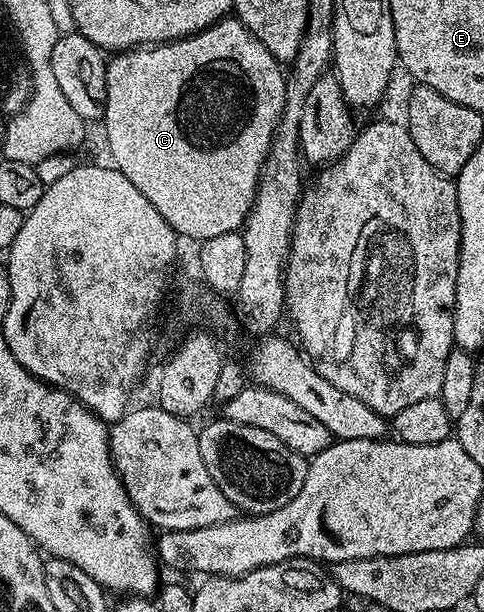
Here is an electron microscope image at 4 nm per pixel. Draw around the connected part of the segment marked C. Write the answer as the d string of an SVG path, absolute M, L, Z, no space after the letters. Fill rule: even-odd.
M234 17L214 23L209 29L201 33L191 35L188 39L178 39L175 43L161 43L152 45L146 49L136 49L116 54L107 64L107 147L111 150L110 162L115 170L120 171L129 181L133 181L134 187L142 193L145 201L165 217L165 221L175 230L176 236L194 241L202 241L209 237L217 237L221 233L233 233L239 231L247 222L247 216L254 205L255 195L259 191L260 178L264 173L267 155L270 152L271 142L274 139L275 130L282 119L282 113L288 106L287 89L288 76L283 75L284 68L279 60L245 29L245 25Z

